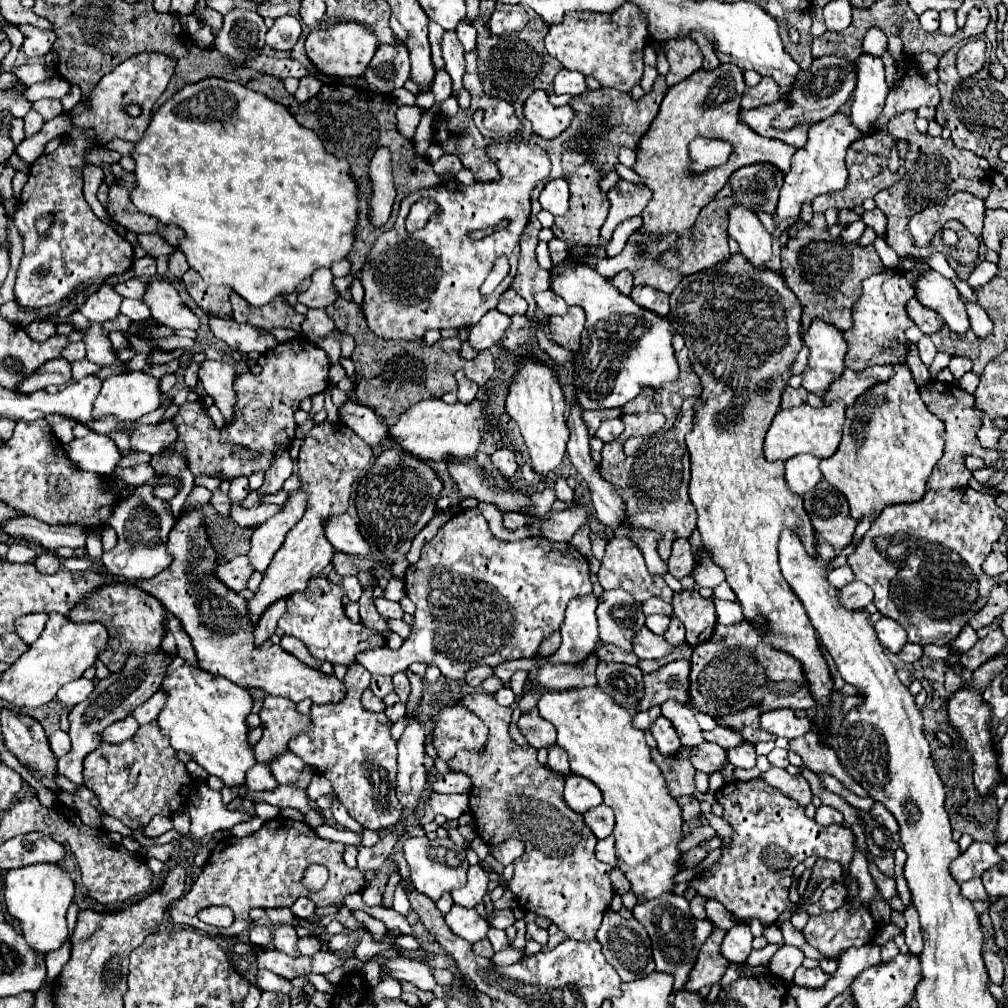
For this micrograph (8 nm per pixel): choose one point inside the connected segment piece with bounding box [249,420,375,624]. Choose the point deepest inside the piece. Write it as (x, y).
(332, 458)

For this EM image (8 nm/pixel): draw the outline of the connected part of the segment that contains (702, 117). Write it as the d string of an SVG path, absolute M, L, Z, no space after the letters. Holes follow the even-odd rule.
M719 64L715 70L699 70L683 82L669 88L659 114L653 120L647 136L639 142L635 172L643 178L643 184L653 190L653 200L643 210L641 232L659 234L687 234L697 220L701 208L713 200L713 196L727 184L729 176L741 166L755 162L773 162L785 174L791 170L791 158L797 152L795 146L783 140L763 138L755 134L745 122L741 122L741 98L747 90L743 70L735 64ZM693 138L719 138L733 146L733 152L725 166L709 168L705 172L691 170L689 142Z

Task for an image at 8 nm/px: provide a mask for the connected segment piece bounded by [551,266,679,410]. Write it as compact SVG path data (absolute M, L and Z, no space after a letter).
M587 266L567 268L563 274L551 278L551 290L557 292L567 304L579 304L585 314L589 326L585 326L581 336L581 348L573 362L573 386L579 404L585 410L595 408L621 408L645 388L659 388L665 382L679 380L679 362L675 358L673 340L673 326L667 316L659 316L655 312L647 312L647 308L635 304L629 296L621 294L611 280L603 278L595 270Z

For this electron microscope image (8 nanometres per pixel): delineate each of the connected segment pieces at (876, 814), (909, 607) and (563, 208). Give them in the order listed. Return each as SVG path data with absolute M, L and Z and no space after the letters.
M877 802L877 804L871 808L871 816L873 816L877 822L881 822L891 834L897 834L897 832L899 832L899 824L897 824L895 816L893 816L881 802Z
M973 488L929 490L919 504L895 504L885 508L881 516L875 518L857 550L849 556L849 566L855 572L855 580L873 588L873 604L877 610L907 630L909 642L919 646L945 646L955 640L969 618L987 604L997 580L989 578L981 564L991 554L991 546L999 540L1003 526L1005 512L995 504L995 496L991 494L983 494Z
M565 178L547 182L539 196L539 202L543 210L549 210L555 216L563 216L569 210L569 182Z

